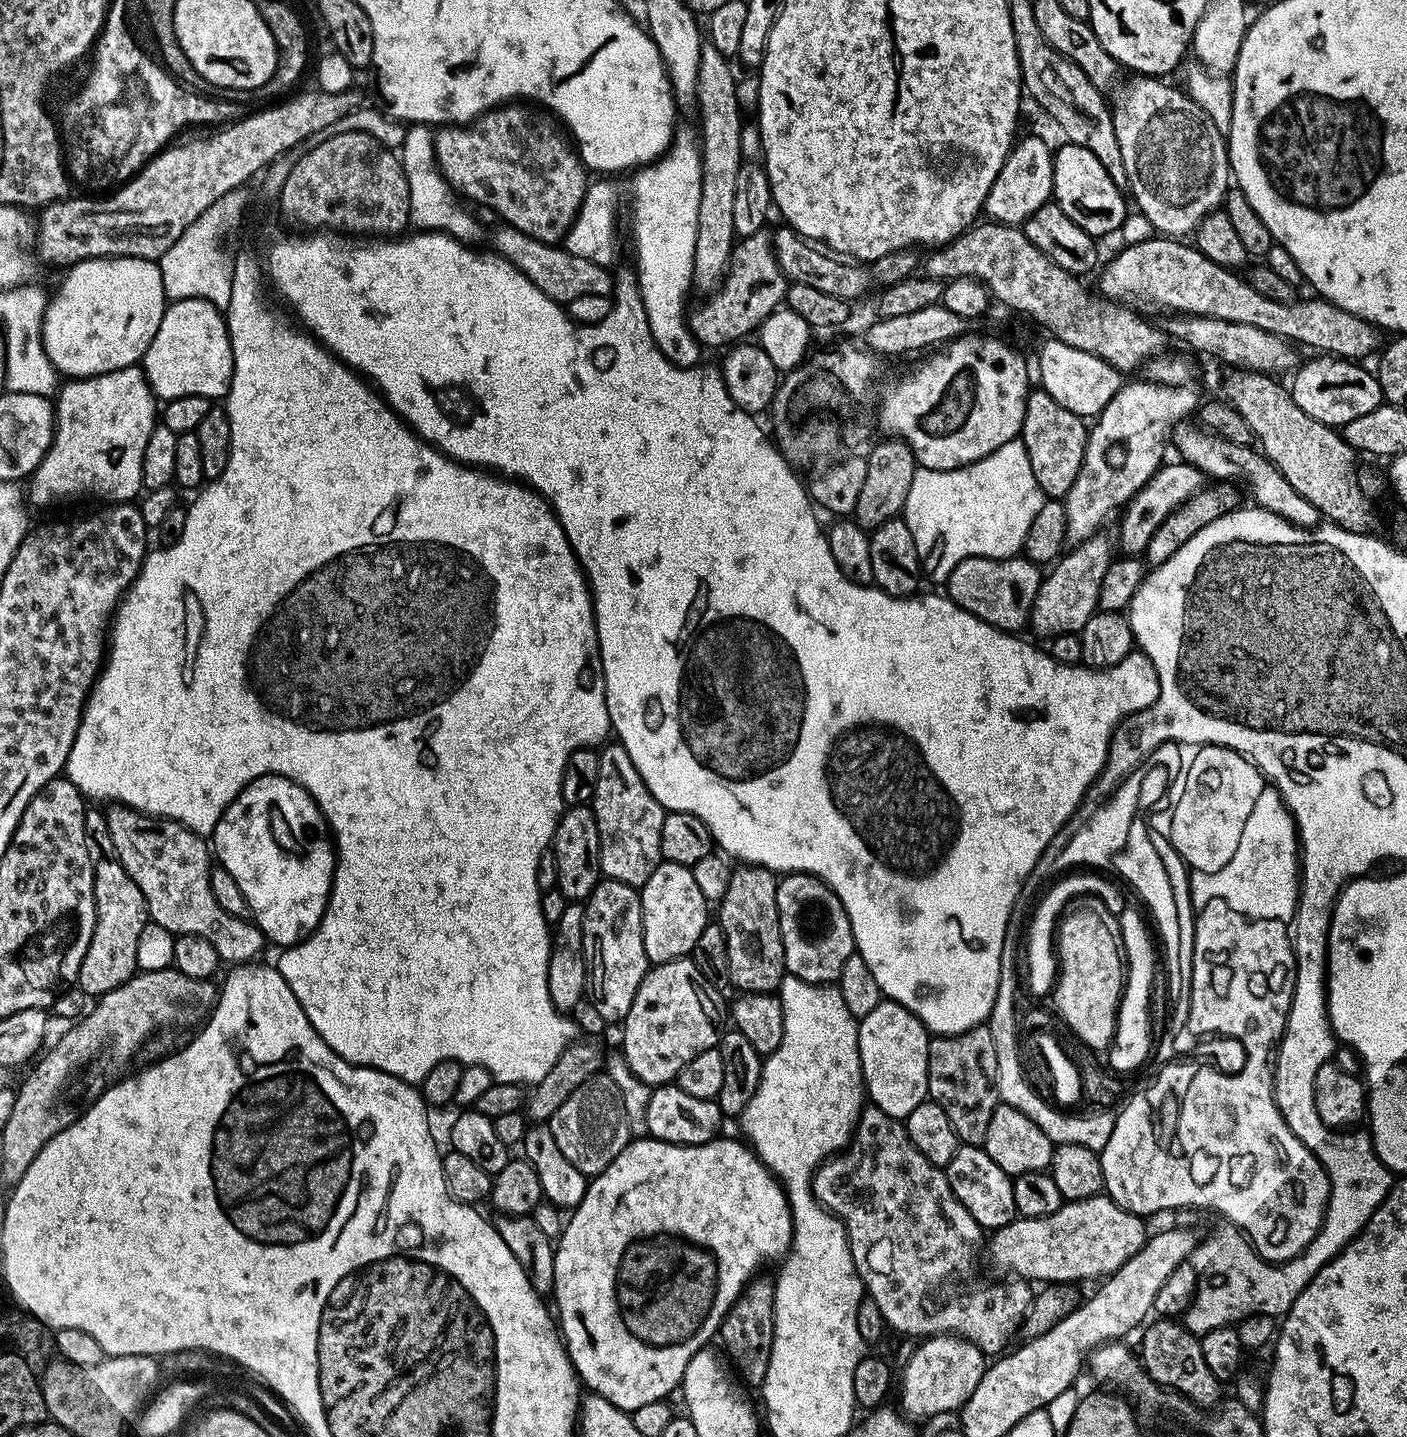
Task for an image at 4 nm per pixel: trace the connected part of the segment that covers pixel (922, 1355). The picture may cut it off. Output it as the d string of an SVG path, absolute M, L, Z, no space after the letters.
M945 1334L929 1336L916 1348L916 1353L904 1364L904 1373L898 1376L900 1404L898 1408L913 1421L928 1420L943 1412L959 1413L965 1402L974 1394L986 1367L986 1357L977 1344L962 1336Z

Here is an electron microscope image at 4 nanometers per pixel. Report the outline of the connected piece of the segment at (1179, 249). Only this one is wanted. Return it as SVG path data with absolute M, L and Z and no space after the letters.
M1180 238L1156 239L1160 240L1140 240L1122 249L1104 269L1101 267L1099 295L1136 310L1165 308L1168 314L1209 316L1258 326L1258 330L1266 330L1293 345L1305 344L1308 348L1316 348L1312 350L1317 353L1339 356L1342 360L1360 362L1365 359L1363 356L1381 347L1381 329L1334 306L1329 300L1297 298L1290 304L1274 302L1274 298L1258 294L1256 287L1243 275L1218 266L1218 262L1210 262L1210 258L1191 243Z

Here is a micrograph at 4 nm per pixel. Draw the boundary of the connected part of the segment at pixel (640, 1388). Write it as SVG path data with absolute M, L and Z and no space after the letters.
M636 1138L624 1147L618 1154L618 1158L614 1158L614 1162L610 1162L610 1166L606 1166L606 1170L602 1170L594 1177L591 1177L586 1194L582 1198L582 1202L577 1208L571 1209L568 1225L564 1228L564 1233L560 1236L559 1242L555 1245L555 1256L553 1258L554 1276L552 1292L556 1296L556 1308L558 1313L558 1328L562 1333L564 1347L568 1349L568 1357L572 1359L572 1364L576 1368L576 1375L579 1383L583 1385L589 1393L606 1398L606 1402L610 1402L614 1406L618 1406L623 1412L634 1414L642 1406L646 1406L650 1402L658 1402L668 1398L672 1391L679 1389L684 1382L686 1374L686 1366L690 1364L690 1358L694 1358L694 1354L698 1354L700 1348L709 1347L714 1337L720 1331L720 1323L726 1318L726 1314L730 1310L730 1306L740 1296L740 1292L748 1285L748 1281L757 1275L756 1267L763 1260L779 1261L781 1257L788 1251L788 1247L792 1244L792 1211L788 1205L788 1199L781 1188L779 1180L773 1176L772 1171L762 1163L759 1156L752 1151L747 1143L739 1144L736 1140L724 1140L725 1138L717 1138L711 1140L708 1144L671 1144L670 1142L662 1142L651 1138Z

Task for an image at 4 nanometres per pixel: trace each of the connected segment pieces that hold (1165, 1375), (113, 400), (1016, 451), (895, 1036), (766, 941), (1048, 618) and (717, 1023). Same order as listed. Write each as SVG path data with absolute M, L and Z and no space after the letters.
M1176 1318L1153 1319L1143 1332L1144 1337L1140 1340L1138 1355L1140 1363L1143 1364L1145 1372L1153 1382L1162 1388L1169 1388L1180 1396L1185 1396L1190 1402L1205 1410L1211 1410L1221 1403L1222 1381L1214 1378L1214 1373L1208 1369L1206 1361L1202 1359L1200 1337L1195 1336L1183 1322Z
M131 364L101 376L72 378L65 384L68 385L65 388L63 385L54 396L56 430L52 444L27 481L29 498L40 508L80 500L83 496L88 500L104 500L100 502L135 501L141 495L144 482L142 458L146 454L146 442L150 442L152 429L158 424L158 401L144 377L143 367Z
M1023 439L998 446L986 458L954 470L917 467L902 519L910 526L923 575L943 585L950 570L967 556L1006 558L1023 549L1028 521L1038 514L1046 497L1034 482L1034 470Z
M887 998L881 999L870 1014L859 1017L858 1023L858 1054L867 1099L890 1118L907 1121L911 1112L928 1099L930 1033L906 1006Z
M741 863L733 867L730 886L726 886L726 894L718 901L718 922L726 934L726 946L730 954L728 980L744 994L775 993L786 975L776 909L777 883L777 873L768 868L759 868L757 864Z
M1099 532L1090 539L1069 549L1041 579L1038 594L1035 595L1034 606L1031 607L1029 629L1036 635L1051 640L1058 634L1079 633L1082 626L1098 610L1099 587L1102 586L1103 575L1114 559L1114 542Z
M690 958L649 967L638 986L638 994L634 994L630 1014L622 1021L622 1058L643 1084L663 1086L673 1083L690 1058L698 1058L702 1050L719 1045L724 1020L726 1024L726 1000L724 1004L720 991Z

